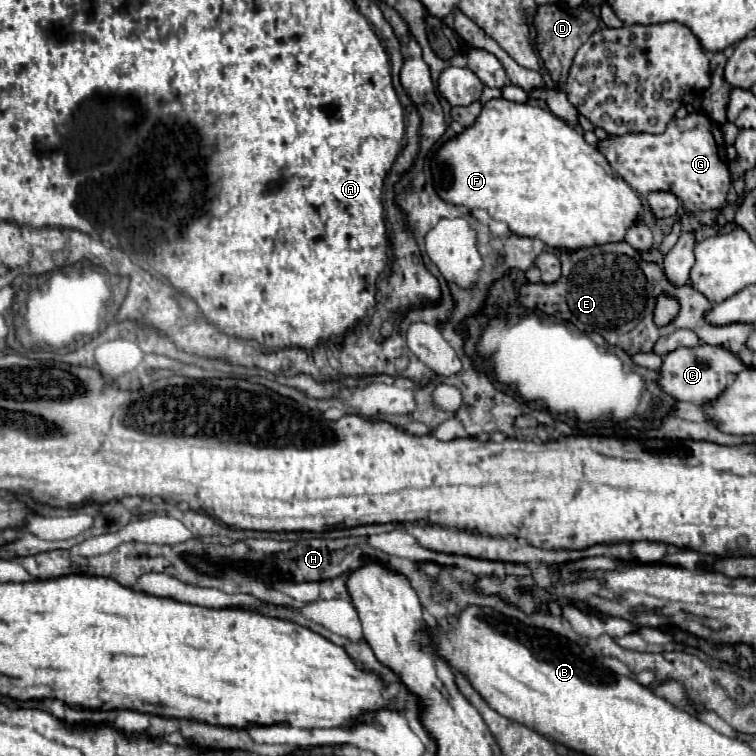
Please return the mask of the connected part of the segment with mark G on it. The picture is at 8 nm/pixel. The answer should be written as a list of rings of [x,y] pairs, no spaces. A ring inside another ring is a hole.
[[[696,111],[682,121],[670,121],[660,135],[628,133],[610,137],[608,141],[600,141],[598,149],[608,159],[610,167],[642,197],[654,191],[668,191],[676,193],[688,211],[722,209],[732,179],[722,129],[720,125],[714,127],[714,133],[710,129],[710,119],[702,111]]]

